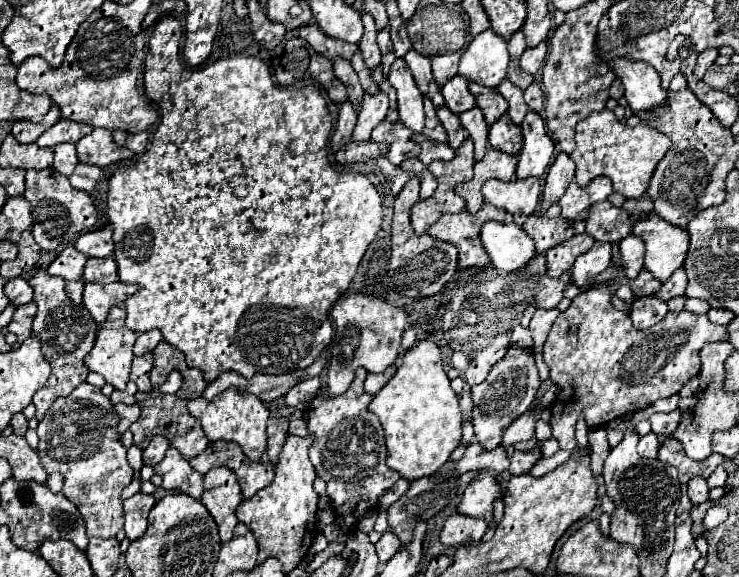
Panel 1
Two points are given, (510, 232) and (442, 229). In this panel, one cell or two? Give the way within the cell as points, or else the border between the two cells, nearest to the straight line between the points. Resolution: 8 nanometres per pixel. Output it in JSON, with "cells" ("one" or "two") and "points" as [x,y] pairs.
{"cells":"two","points":[[491,267],[488,254],[486,253],[486,251],[484,251],[484,246],[480,241],[480,229],[486,221],[505,222],[507,220]]}

